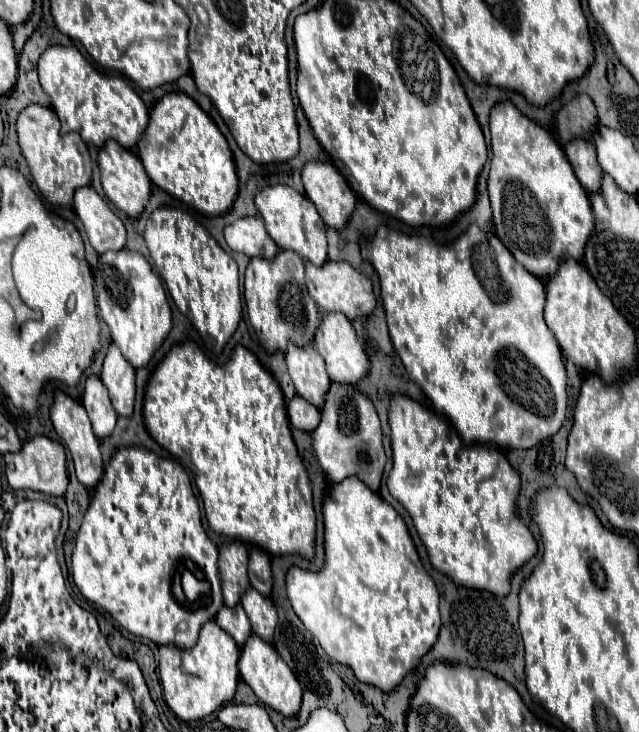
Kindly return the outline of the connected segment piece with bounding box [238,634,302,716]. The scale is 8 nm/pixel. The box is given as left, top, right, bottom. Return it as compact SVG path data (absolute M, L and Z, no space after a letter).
M252 634L246 642L246 646L242 648L238 668L240 668L242 680L254 690L254 694L260 698L262 704L270 706L272 710L280 712L282 716L296 716L298 714L300 704L302 704L302 688L296 680L296 676L292 674L292 670L288 668L288 664L284 660L280 660L274 646L270 646L268 642L262 642L262 638Z

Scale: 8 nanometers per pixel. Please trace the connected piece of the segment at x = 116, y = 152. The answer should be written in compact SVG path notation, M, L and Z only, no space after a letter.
M106 142L106 146L98 154L98 168L100 168L102 188L104 188L104 194L108 196L108 200L118 210L128 214L130 218L138 218L142 214L142 210L146 208L150 192L152 192L152 182L144 170L140 158L130 150L124 150L116 142Z

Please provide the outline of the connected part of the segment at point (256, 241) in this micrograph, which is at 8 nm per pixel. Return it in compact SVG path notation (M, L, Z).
M256 216L238 218L236 222L228 224L224 228L224 238L232 250L238 250L238 252L246 254L248 258L260 256L260 258L270 260L278 252L278 246L266 234L266 226L260 216L258 218Z

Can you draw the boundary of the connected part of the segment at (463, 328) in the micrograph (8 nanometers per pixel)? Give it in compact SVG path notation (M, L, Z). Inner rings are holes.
M476 224L468 226L468 230L452 244L436 244L430 238L418 238L418 236L406 236L402 232L394 232L386 226L380 226L374 234L374 238L370 242L362 242L362 256L372 262L372 266L376 268L378 276L380 276L380 286L382 286L382 302L384 302L384 310L386 310L386 320L388 320L388 330L390 330L390 338L394 344L396 354L400 356L404 368L408 370L410 378L414 382L420 384L420 388L424 390L424 394L432 400L434 408L444 414L454 428L460 432L462 440L466 444L492 444L498 448L530 448L534 444L538 444L540 440L554 436L560 426L566 420L566 396L568 396L568 384L566 384L566 370L564 370L564 360L562 360L562 350L554 338L554 334L550 332L550 328L544 322L542 316L542 308L544 308L544 284L534 278L526 268L518 266L518 262L514 260L514 256L502 246L502 242L494 236L494 234L486 234L482 232ZM488 242L496 254L496 262L500 268L500 276L508 286L508 296L500 302L494 302L486 290L482 288L480 280L474 274L472 268L472 252L478 244Z

